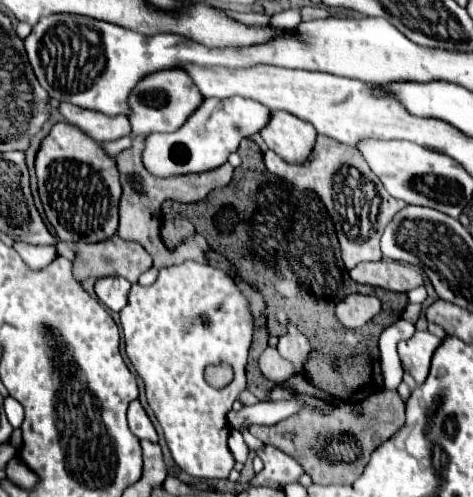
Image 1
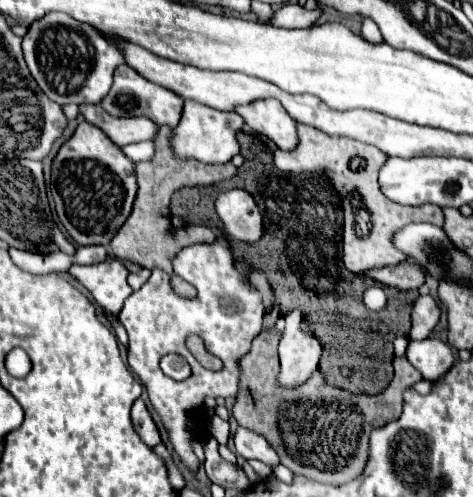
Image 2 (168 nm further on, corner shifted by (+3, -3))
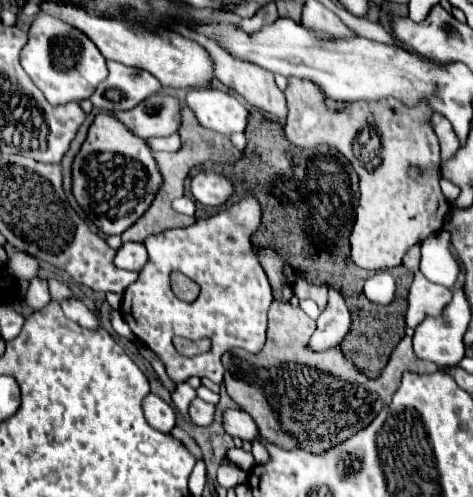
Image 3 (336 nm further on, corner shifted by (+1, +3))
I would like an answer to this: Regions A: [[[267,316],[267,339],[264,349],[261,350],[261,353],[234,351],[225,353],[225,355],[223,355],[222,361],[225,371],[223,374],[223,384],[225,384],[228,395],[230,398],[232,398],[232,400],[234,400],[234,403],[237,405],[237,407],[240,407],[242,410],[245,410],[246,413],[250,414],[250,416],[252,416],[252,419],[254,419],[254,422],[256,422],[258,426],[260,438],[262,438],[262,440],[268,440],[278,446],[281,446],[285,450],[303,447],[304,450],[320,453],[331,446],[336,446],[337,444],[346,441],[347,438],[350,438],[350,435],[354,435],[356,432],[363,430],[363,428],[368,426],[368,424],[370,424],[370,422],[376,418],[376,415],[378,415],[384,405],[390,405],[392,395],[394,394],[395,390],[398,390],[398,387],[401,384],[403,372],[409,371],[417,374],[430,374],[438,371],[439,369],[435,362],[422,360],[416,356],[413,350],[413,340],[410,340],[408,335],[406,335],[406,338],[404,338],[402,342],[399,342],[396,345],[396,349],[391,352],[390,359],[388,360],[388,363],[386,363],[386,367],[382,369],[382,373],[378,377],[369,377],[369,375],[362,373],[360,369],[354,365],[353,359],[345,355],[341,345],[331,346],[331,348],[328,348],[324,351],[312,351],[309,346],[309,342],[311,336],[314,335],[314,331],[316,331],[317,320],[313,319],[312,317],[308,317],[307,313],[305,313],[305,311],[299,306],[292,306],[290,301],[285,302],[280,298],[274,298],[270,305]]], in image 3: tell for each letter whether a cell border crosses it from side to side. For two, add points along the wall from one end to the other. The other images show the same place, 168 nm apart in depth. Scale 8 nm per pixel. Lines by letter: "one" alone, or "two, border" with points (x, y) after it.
A: one

